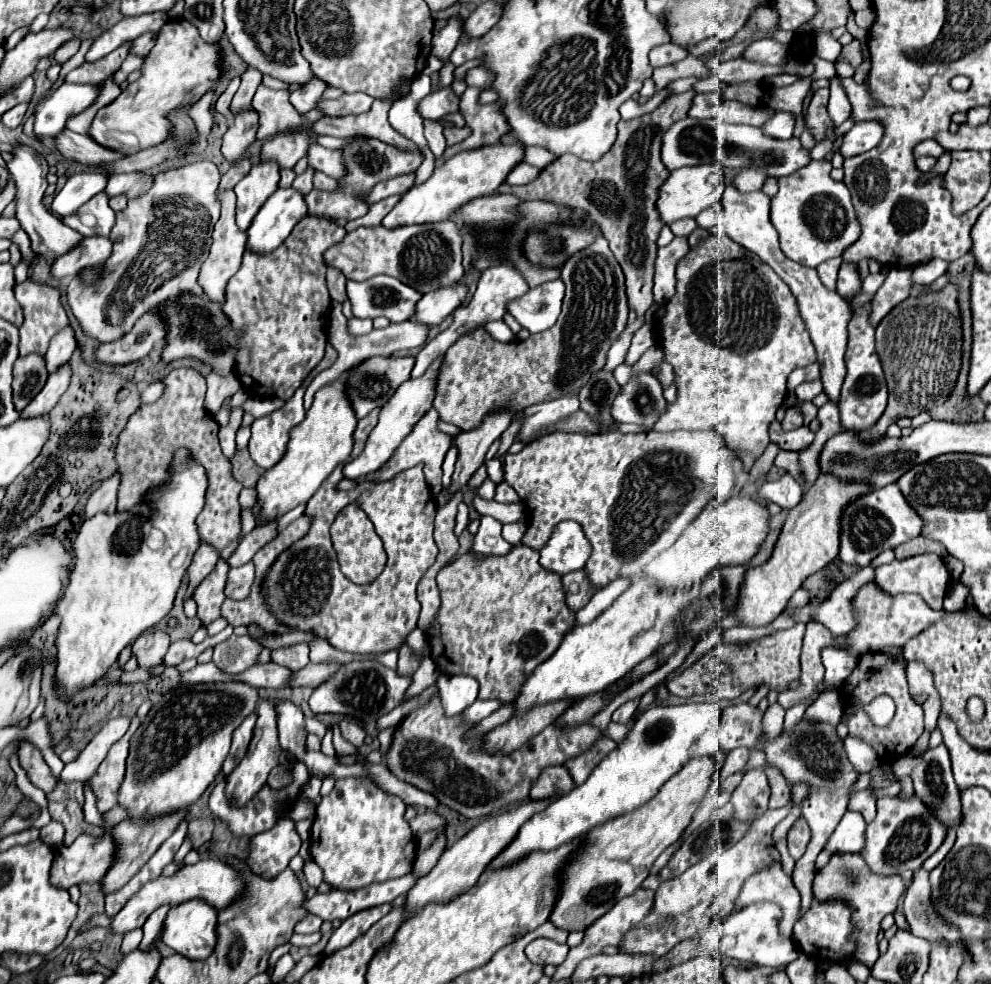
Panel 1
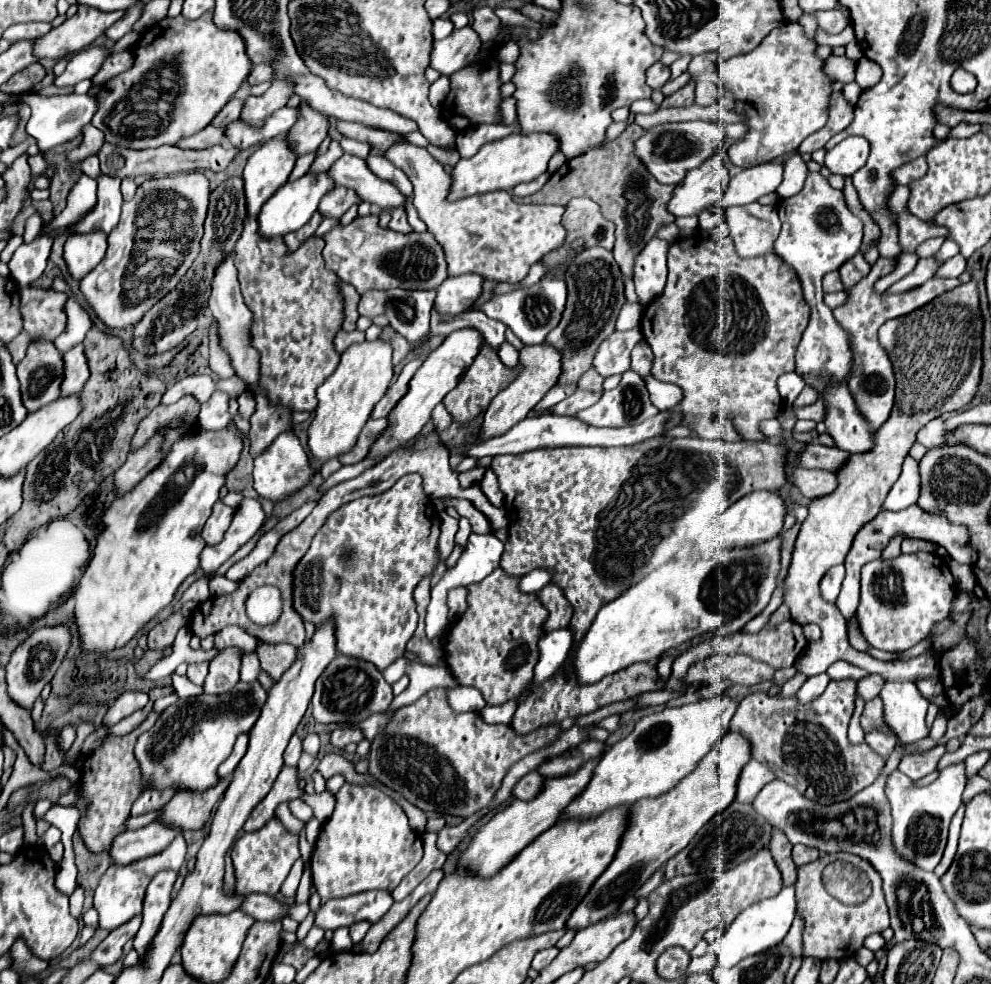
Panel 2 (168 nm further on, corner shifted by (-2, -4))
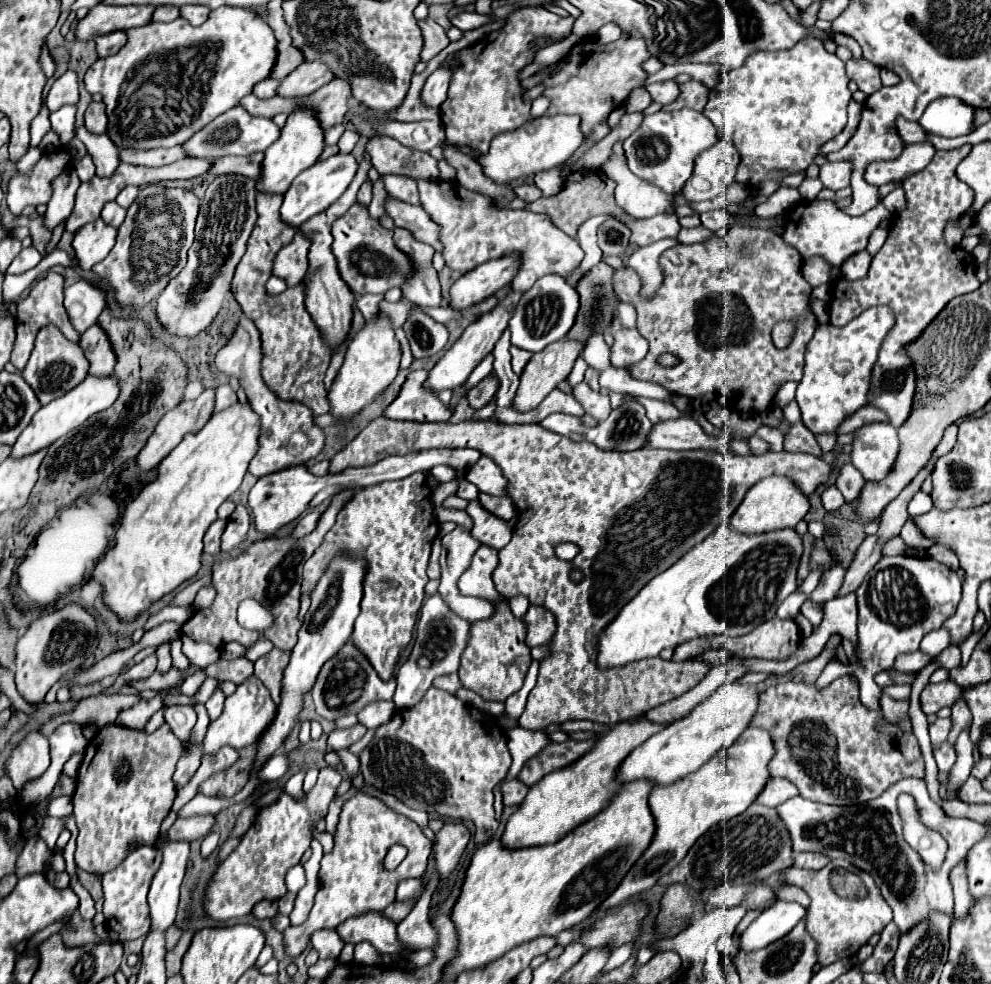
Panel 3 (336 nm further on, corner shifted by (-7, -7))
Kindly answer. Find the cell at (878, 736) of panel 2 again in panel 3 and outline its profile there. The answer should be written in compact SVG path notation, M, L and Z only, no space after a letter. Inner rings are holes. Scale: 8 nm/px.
M885 556L881 558L875 568L865 576L863 584L859 586L857 590L857 604L859 604L859 650L857 650L857 656L859 656L859 662L861 666L855 666L855 664L841 664L841 662L829 662L827 668L823 670L823 674L819 676L819 680L815 682L815 686L819 690L827 688L835 678L841 678L845 674L855 674L859 678L859 688L861 688L861 702L867 710L873 710L877 712L877 724L875 724L875 730L879 734L885 734L889 736L891 740L899 740L901 736L901 730L891 724L885 716L883 716L883 710L881 710L881 688L874 681L874 676L879 670L885 670L885 668L891 668L895 658L901 656L901 654L909 654L909 652L915 652L919 650L919 642L923 640L925 634L929 634L931 630L939 630L941 624L955 614L957 610L957 604L961 600L961 580L959 576L955 574L955 570L951 570L949 566L933 560L933 558L919 558L919 556Z

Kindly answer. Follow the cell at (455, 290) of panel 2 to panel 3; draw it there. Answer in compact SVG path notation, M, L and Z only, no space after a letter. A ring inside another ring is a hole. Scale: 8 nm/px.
M513 254L497 260L489 260L473 268L451 286L449 306L457 310L475 306L477 302L495 294L499 288L507 286L513 280L513 274L517 272L517 268L519 268L519 258Z

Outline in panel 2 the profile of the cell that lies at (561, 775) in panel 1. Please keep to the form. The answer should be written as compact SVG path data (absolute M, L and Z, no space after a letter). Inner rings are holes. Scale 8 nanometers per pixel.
M530 771L528 775L524 775L524 777L514 785L512 795L514 795L516 799L530 801L532 797L536 797L536 795L538 795L538 791L542 789L542 783L544 783L542 775L538 775L536 771Z

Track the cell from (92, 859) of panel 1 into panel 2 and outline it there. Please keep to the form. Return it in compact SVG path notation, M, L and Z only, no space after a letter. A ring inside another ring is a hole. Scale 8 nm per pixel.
M154 821L142 829L118 835L112 843L110 857L116 865L128 865L166 849L178 833L182 833L182 829L174 829L174 825L162 825L162 821Z

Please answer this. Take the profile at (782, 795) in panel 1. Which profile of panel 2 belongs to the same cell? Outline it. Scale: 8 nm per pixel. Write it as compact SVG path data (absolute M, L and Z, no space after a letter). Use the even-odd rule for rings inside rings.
M774 829L772 841L770 841L770 853L774 857L774 863L782 875L782 885L796 883L796 865L792 861L792 845L786 841L784 833Z

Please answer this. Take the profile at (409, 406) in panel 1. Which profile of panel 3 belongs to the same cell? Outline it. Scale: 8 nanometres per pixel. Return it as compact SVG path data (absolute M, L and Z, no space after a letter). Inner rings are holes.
M511 292L505 300L501 300L501 304L497 304L491 312L483 314L479 320L475 320L473 324L469 324L463 334L457 338L457 342L441 356L441 360L435 364L435 368L429 372L425 386L433 392L439 390L455 390L459 386L465 384L465 380L469 378L469 374L475 370L475 366L493 350L495 342L499 340L499 336L503 334L503 330L507 328L507 322L511 318L511 308L515 306L515 300L519 298L519 292Z

